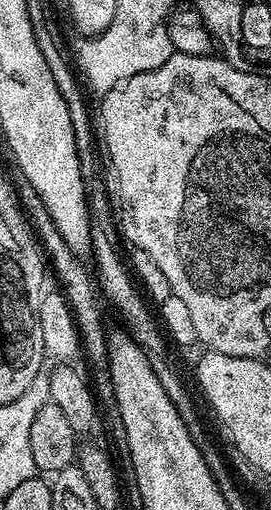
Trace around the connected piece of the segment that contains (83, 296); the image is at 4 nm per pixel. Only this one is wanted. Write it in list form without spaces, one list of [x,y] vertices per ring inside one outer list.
[[[22,183],[17,186],[16,192],[20,198],[20,204],[25,216],[32,222],[33,228],[40,238],[41,248],[44,250],[49,264],[50,261],[54,264],[52,273],[57,278],[61,291],[65,294],[66,301],[70,306],[70,311],[73,313],[81,344],[84,346],[84,353],[90,356],[90,361],[94,364],[95,371],[105,374],[108,369],[108,333],[102,330],[102,309],[98,306],[98,293],[94,290],[94,281],[90,278],[89,271],[74,258],[77,257],[75,250],[69,249],[64,243],[60,231],[56,231],[56,227],[44,207],[40,195],[36,195],[34,188],[31,185]]]

